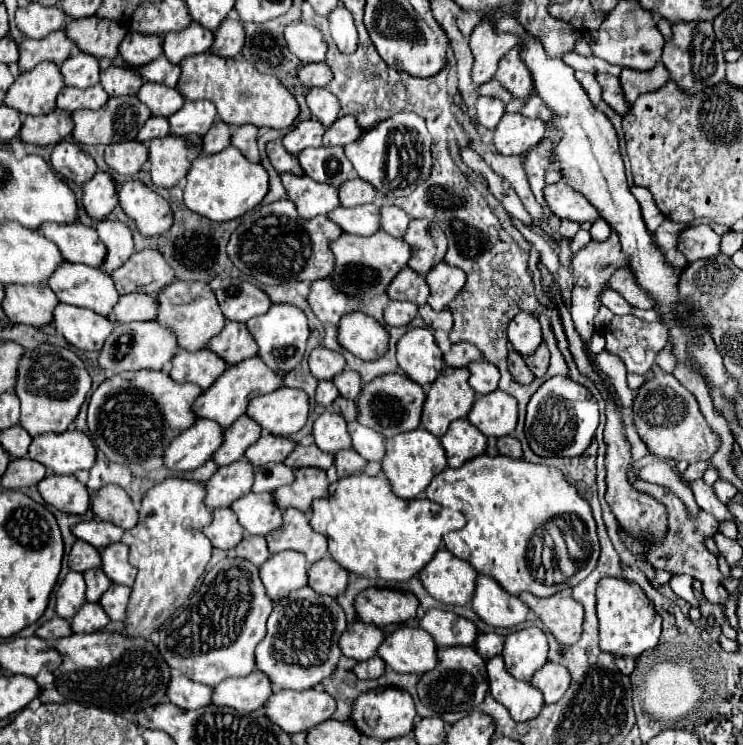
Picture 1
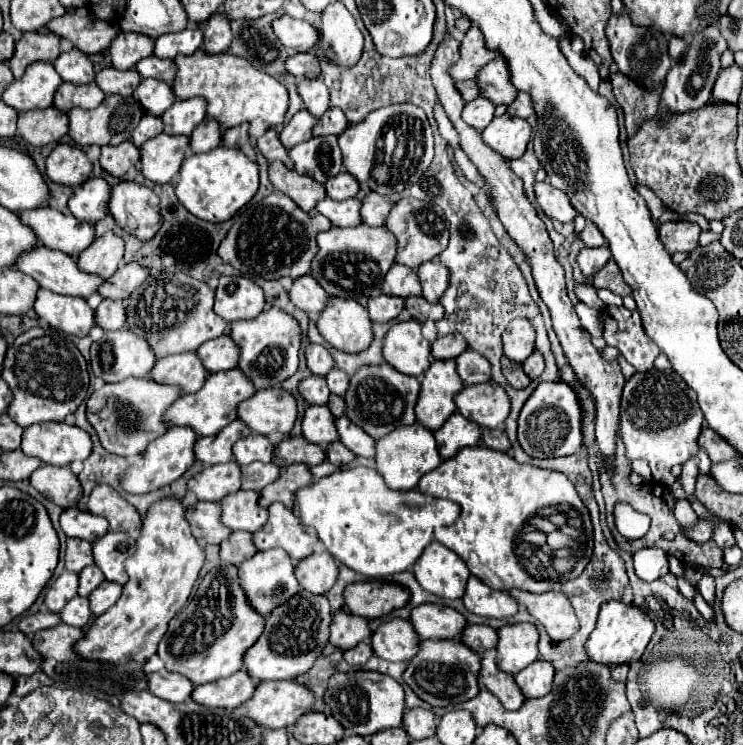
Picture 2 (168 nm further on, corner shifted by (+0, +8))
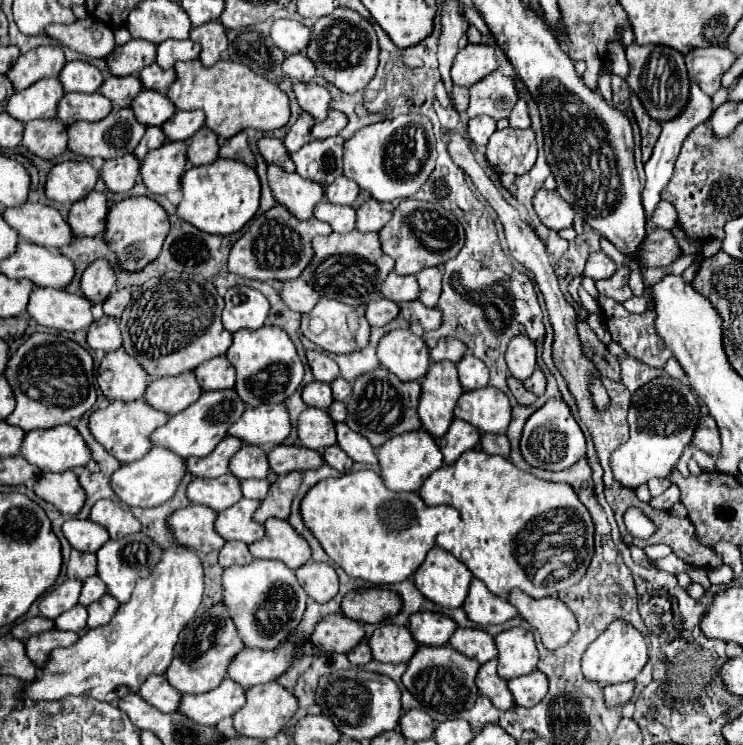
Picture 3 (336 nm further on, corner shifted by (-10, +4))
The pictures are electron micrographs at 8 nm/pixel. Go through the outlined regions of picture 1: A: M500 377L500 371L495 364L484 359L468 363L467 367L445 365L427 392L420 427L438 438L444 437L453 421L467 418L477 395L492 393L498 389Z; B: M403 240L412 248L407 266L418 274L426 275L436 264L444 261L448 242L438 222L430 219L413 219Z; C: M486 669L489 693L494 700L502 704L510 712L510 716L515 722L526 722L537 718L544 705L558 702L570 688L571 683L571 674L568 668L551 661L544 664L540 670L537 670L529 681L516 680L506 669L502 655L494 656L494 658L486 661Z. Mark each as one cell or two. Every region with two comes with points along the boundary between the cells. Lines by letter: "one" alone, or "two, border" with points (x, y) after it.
A: two, border (467, 366), (467, 382), (477, 394)
B: one
C: two, border (529, 680), (543, 696), (545, 704)

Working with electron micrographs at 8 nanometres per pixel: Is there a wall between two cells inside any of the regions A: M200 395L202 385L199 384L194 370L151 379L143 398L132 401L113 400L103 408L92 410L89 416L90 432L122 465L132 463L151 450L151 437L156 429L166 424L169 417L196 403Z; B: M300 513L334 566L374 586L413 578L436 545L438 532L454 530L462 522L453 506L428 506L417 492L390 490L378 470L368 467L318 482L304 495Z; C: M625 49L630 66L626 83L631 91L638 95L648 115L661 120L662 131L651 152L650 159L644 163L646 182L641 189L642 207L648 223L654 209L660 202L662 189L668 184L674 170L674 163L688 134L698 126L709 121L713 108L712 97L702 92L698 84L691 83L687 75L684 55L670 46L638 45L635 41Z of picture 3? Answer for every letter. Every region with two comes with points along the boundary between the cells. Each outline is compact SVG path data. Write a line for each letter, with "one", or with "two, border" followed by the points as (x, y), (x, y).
A: two, border (143, 398), (156, 407), (169, 416)
B: one
C: two, border (690, 82), (685, 103), (677, 114), (661, 121)

